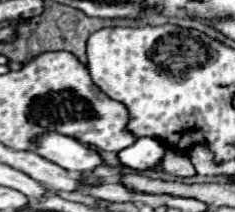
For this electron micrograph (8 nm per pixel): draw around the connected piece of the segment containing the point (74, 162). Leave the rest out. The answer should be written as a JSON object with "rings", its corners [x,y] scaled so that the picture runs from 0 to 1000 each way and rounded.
{"rings":[[[204,627],[153,656],[153,722],[306,816],[391,807],[434,778],[434,741],[409,703],[349,684],[306,646],[238,627]]]}

